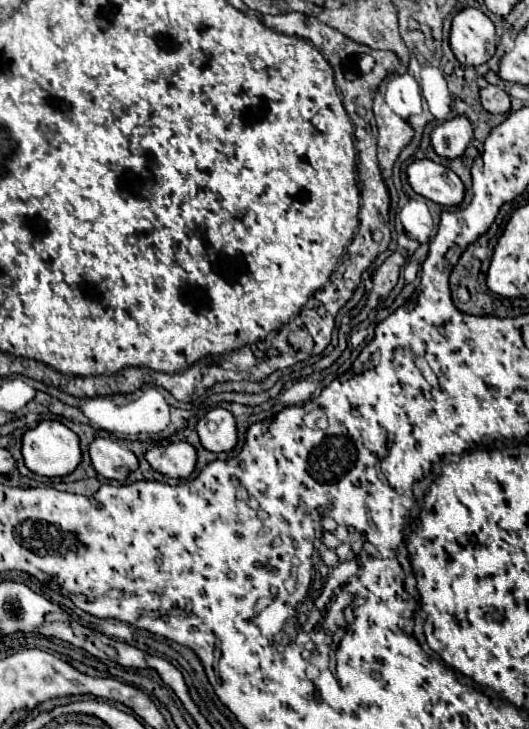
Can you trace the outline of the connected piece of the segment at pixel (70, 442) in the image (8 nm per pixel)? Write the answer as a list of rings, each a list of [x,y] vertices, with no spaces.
[[[42,421],[38,423],[38,427],[26,431],[22,437],[22,455],[26,467],[36,475],[44,475],[44,477],[70,475],[82,461],[78,435],[60,421]]]

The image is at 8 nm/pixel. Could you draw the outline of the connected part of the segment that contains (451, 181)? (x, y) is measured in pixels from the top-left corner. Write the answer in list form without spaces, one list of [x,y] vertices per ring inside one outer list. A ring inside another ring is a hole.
[[[430,159],[414,161],[408,167],[408,181],[418,195],[438,205],[452,207],[460,205],[464,199],[464,183],[460,181],[460,177],[448,167]]]

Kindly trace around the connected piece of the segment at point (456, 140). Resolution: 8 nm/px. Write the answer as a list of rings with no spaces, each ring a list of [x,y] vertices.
[[[454,117],[442,125],[438,125],[432,135],[432,147],[440,157],[458,159],[464,155],[470,139],[472,139],[472,125],[466,117]]]

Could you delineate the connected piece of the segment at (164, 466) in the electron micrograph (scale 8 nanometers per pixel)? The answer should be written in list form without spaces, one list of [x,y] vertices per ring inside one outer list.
[[[186,441],[156,445],[146,451],[146,461],[152,465],[152,469],[168,477],[190,477],[196,467],[196,459],[196,449]]]

